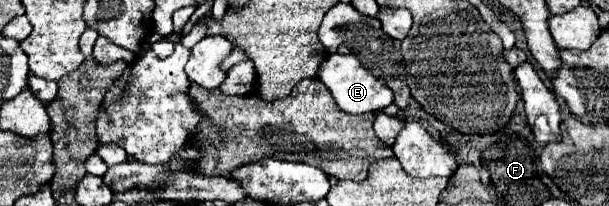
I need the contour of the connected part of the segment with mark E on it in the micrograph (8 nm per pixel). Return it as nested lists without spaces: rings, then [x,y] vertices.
[[[341,53],[327,55],[323,59],[323,63],[319,65],[319,75],[317,77],[327,85],[327,89],[333,93],[339,109],[345,111],[345,113],[351,113],[351,115],[377,113],[377,111],[383,111],[387,105],[393,103],[391,89],[385,83],[381,83],[377,77],[373,77],[359,63],[359,59],[353,53],[347,53],[347,55],[341,55]]]

